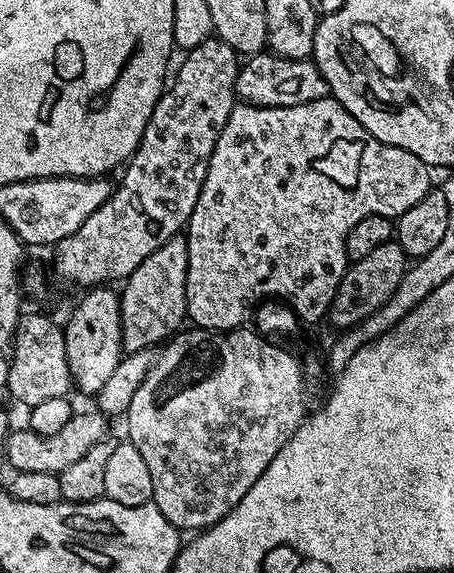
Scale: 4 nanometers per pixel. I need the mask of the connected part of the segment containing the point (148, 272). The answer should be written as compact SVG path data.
M184 236L167 239L159 251L151 251L130 277L125 278L120 290L121 299L121 348L125 353L153 349L170 340L186 324L185 288L187 287L187 243Z

